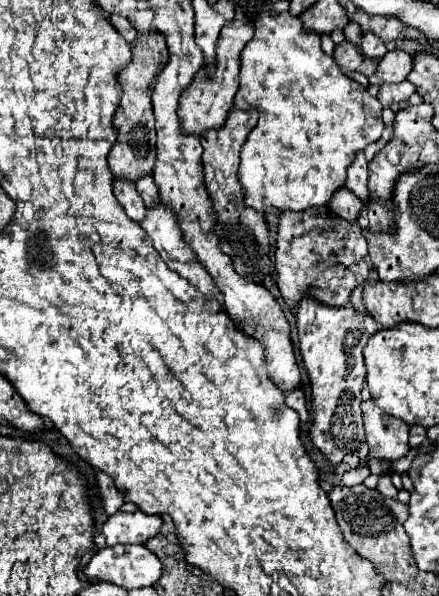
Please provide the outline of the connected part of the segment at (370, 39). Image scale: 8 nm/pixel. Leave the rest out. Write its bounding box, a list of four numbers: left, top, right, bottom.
[361,31,387,57]

